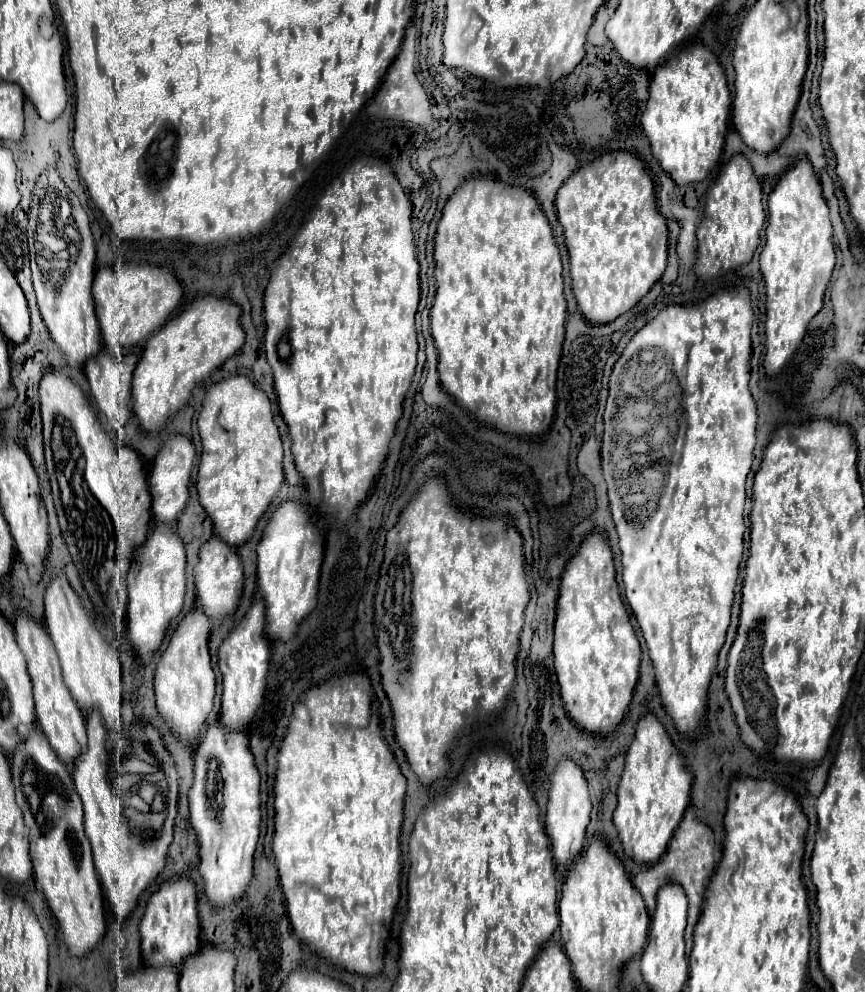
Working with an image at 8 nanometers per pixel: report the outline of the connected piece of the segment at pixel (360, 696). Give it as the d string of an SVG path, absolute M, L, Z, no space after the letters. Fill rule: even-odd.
M361 673L357 675L343 675L337 679L329 679L315 689L305 693L305 705L295 705L293 719L289 725L289 733L279 749L277 757L277 777L275 777L275 835L273 835L273 853L277 857L277 867L281 875L281 887L287 899L287 915L291 921L293 933L307 943L317 955L325 957L329 963L343 967L351 973L361 975L377 975L383 969L385 957L385 941L389 937L391 919L395 907L399 903L399 877L401 877L401 823L403 823L403 805L405 805L405 777L399 771L399 765L387 747L381 735L381 719L379 715L379 701L377 701L369 679Z

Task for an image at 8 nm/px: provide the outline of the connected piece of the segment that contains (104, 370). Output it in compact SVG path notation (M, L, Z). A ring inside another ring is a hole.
M101 351L95 359L89 359L85 363L85 377L91 387L91 397L95 399L99 411L105 413L109 425L117 431L131 417L131 379L133 379L135 365L137 365L135 355L125 355L123 359L111 359L111 355L107 355L107 351Z

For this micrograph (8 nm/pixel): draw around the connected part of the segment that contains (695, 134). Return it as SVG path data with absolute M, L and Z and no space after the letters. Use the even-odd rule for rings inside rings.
M691 45L655 71L641 123L651 141L653 155L661 163L661 169L671 175L675 185L683 187L699 183L719 163L729 113L731 93L725 73L713 51L707 51L707 47Z

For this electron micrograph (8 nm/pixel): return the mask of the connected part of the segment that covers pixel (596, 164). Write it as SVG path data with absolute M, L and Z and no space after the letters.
M615 151L575 171L559 187L555 209L569 251L573 293L583 317L595 325L615 321L649 293L667 267L667 225L663 215L657 211L651 177L645 173L641 161L635 155L627 151Z

